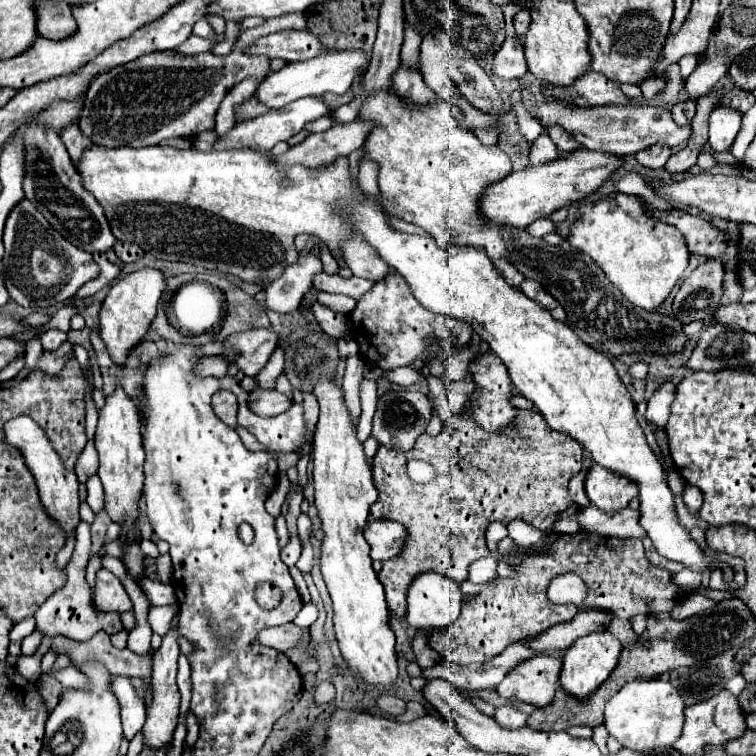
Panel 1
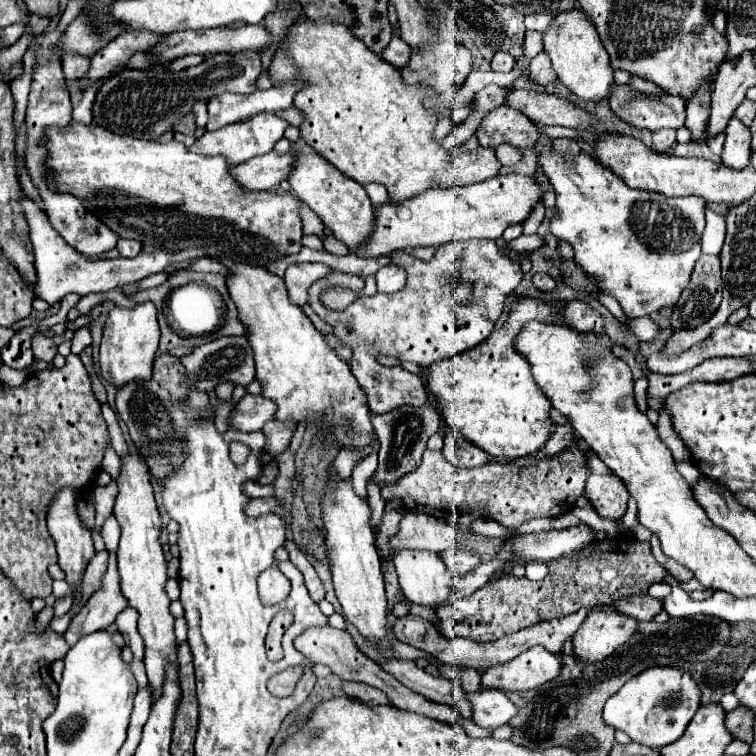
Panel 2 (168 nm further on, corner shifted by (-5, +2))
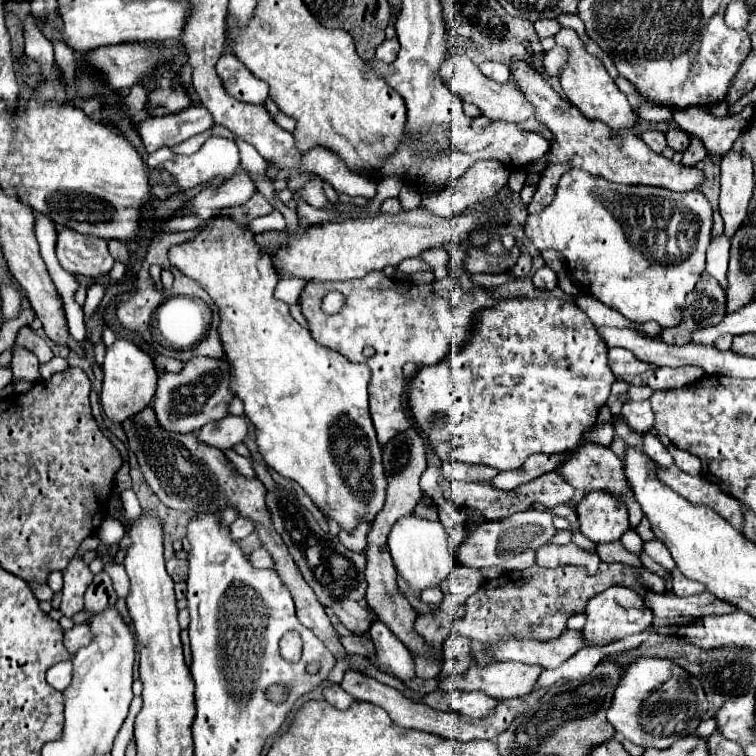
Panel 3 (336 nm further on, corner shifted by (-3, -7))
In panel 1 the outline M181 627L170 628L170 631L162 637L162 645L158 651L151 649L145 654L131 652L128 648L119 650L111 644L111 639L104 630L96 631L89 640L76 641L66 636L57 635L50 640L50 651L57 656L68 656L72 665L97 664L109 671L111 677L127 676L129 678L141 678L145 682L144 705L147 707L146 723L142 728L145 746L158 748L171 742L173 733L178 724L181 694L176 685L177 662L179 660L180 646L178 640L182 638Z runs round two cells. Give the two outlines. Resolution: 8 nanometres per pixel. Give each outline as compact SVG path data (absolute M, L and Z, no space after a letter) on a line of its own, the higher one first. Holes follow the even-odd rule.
M181 627L170 628L170 631L162 637L162 645L154 652L152 687L153 700L146 711L146 723L142 728L145 746L158 748L171 742L173 733L178 724L181 694L176 685L177 662L179 660L180 646L178 640L182 638Z
M104 630L96 631L89 640L76 641L66 636L57 635L50 640L50 651L57 656L68 656L72 665L97 664L102 665L103 669L109 671L111 677L127 676L129 678L141 678L145 682L145 694L143 697L144 705L149 707L153 700L152 673L153 673L153 657L155 650L151 649L145 654L137 654L131 652L128 648L119 650L112 646L110 636Z

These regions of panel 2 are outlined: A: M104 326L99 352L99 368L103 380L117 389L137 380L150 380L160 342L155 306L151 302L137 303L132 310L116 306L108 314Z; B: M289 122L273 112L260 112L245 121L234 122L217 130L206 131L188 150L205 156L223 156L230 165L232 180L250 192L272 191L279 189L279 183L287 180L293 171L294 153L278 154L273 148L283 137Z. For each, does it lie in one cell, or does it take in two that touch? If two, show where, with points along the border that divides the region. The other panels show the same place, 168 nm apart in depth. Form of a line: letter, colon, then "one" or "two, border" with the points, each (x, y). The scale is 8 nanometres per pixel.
A: one
B: two, border (272, 151), (255, 155), (237, 165), (230, 166)

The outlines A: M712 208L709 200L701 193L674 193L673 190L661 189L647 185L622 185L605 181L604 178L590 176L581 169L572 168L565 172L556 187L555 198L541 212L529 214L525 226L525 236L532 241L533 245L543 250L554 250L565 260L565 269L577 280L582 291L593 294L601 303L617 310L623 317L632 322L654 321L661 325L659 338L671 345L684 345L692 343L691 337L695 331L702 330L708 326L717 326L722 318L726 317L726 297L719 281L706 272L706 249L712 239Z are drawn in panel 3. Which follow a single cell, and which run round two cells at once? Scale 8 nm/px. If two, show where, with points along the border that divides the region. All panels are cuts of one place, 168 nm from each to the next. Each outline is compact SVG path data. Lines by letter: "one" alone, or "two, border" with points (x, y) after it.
A: two, border (705, 272), (685, 296), (678, 323), (662, 328)

